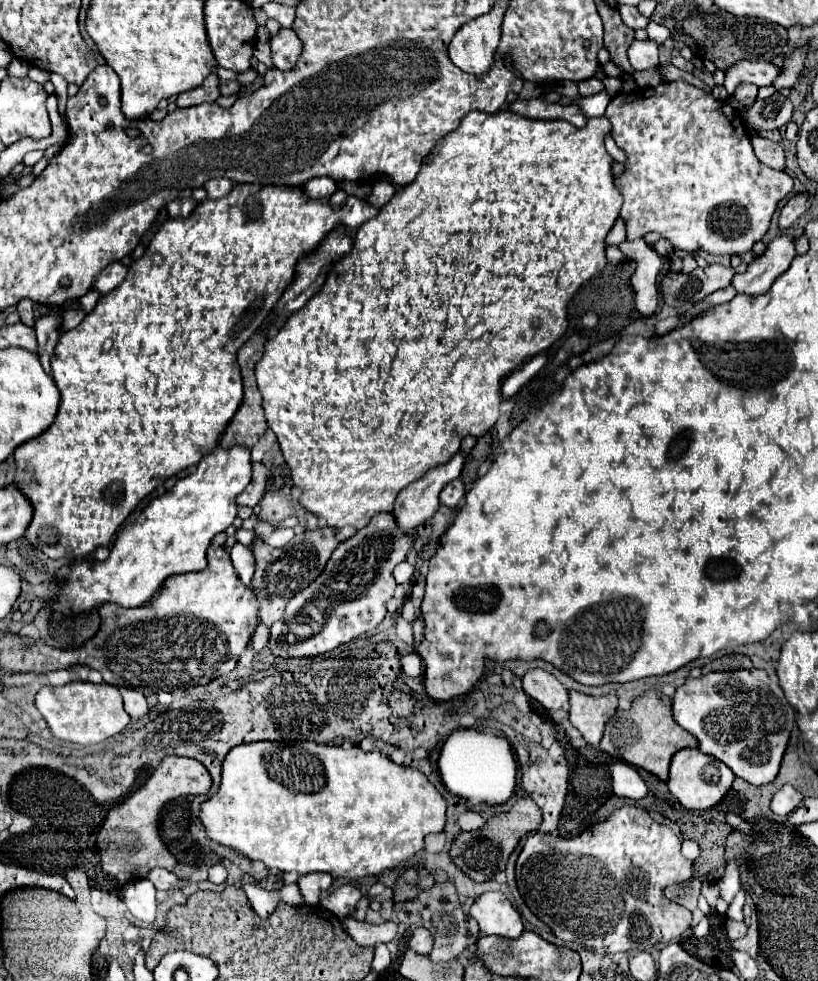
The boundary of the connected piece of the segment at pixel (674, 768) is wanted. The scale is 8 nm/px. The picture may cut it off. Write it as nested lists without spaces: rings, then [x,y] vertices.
[[[682,749],[672,757],[668,789],[686,809],[712,809],[724,801],[730,793],[734,773],[718,759],[702,753],[700,749]]]

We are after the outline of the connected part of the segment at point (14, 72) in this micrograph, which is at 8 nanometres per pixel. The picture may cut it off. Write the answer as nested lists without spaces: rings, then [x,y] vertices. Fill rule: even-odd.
[[[14,57],[11,61],[10,65],[7,68],[8,76],[9,77],[25,77],[29,71],[30,65],[26,63],[24,59],[18,59]]]

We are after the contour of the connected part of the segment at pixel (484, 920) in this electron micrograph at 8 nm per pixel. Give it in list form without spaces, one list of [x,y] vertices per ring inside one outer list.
[[[484,893],[470,907],[470,917],[478,921],[482,935],[500,935],[516,939],[522,933],[522,917],[504,893]]]

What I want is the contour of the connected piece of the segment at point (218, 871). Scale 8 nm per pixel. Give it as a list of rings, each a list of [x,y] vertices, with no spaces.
[[[216,863],[216,865],[212,865],[212,867],[208,869],[208,881],[214,883],[214,885],[224,883],[226,877],[228,877],[228,873],[226,873],[226,869],[224,869],[222,863]]]

